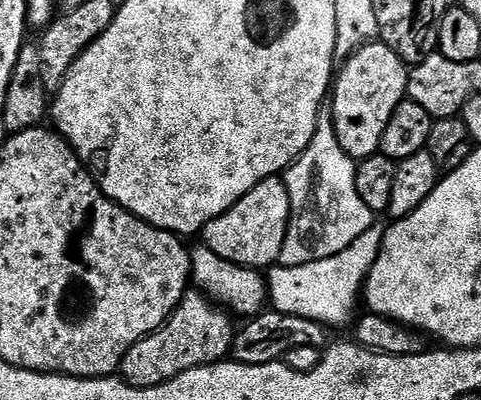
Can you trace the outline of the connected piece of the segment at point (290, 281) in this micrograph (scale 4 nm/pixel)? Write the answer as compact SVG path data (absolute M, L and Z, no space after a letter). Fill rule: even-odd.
M372 224L365 234L361 234L361 238L357 238L357 242L341 250L341 254L333 254L333 258L321 258L321 262L309 262L305 266L292 268L272 267L267 281L274 311L316 320L324 326L343 324L347 319L350 321L356 315L355 303L360 303L363 285L383 245L385 228L381 224Z

